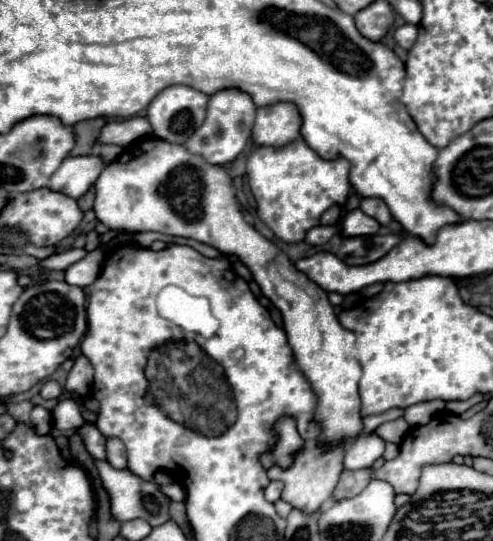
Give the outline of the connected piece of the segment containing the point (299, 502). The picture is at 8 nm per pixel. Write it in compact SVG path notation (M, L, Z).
M321 445L305 447L289 469L269 467L267 475L269 479L281 479L285 483L281 499L287 501L293 509L315 513L323 505L323 501L327 501L333 495L333 489L343 471L343 455L345 455L345 447L321 447Z

